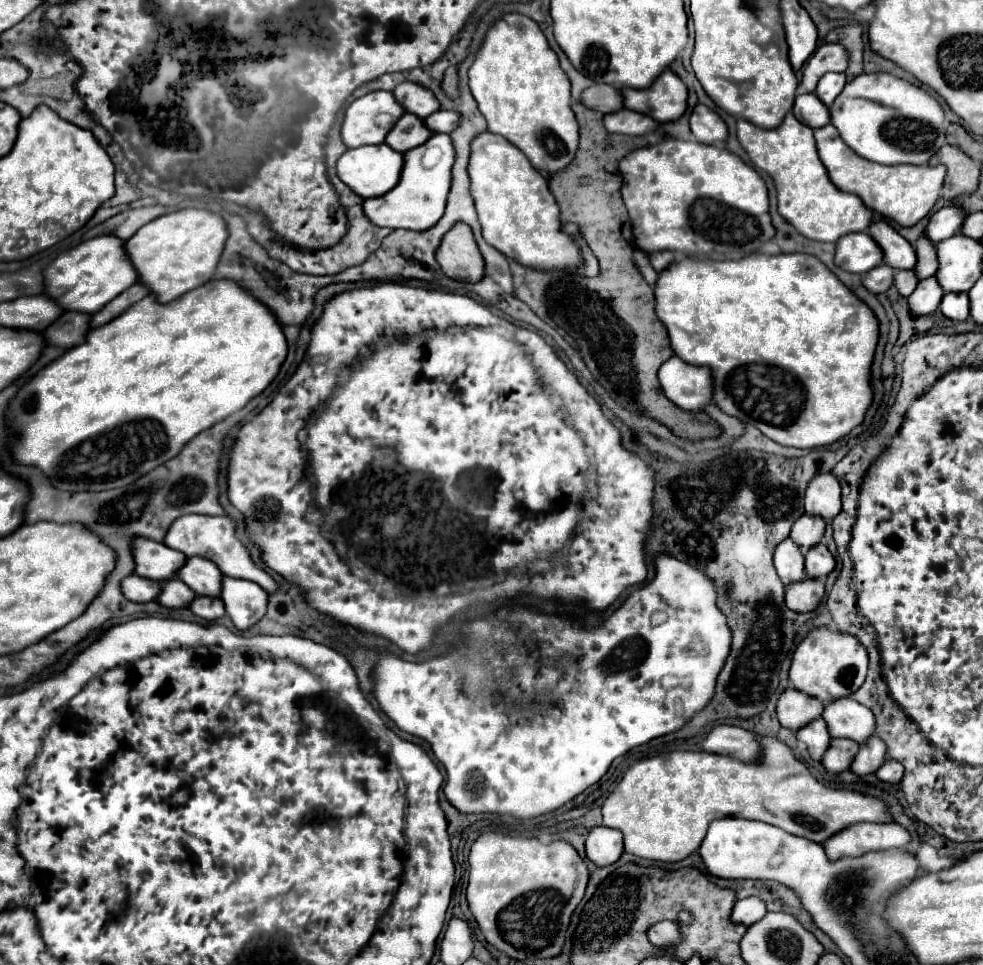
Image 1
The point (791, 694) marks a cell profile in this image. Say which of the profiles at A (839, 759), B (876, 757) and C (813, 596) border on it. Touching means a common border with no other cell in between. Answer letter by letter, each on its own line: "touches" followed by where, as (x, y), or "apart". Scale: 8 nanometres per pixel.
A: apart
B: apart
C: apart

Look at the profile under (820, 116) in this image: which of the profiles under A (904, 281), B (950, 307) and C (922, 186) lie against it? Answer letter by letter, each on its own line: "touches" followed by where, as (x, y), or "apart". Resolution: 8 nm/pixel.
A: apart
B: apart
C: touches (822, 126)

